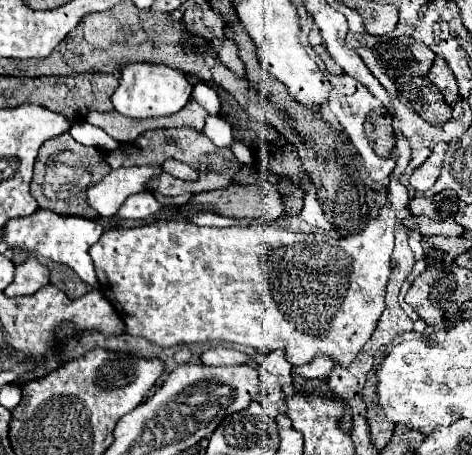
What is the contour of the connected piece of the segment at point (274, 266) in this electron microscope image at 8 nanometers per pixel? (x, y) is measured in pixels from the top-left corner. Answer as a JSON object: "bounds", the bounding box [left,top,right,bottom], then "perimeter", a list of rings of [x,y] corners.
{"bounds":[89,131,411,365],"perimeter":[[[399,131],[395,133],[395,153],[399,157],[397,157],[397,167],[391,173],[391,183],[387,189],[389,191],[387,203],[379,211],[377,219],[369,221],[365,225],[365,229],[355,233],[355,235],[339,239],[339,237],[331,237],[331,235],[323,235],[323,233],[293,233],[293,231],[273,227],[273,225],[269,225],[269,227],[267,225],[249,225],[245,229],[239,229],[239,227],[215,229],[215,227],[197,227],[197,225],[191,225],[189,221],[183,221],[183,219],[159,219],[159,221],[153,221],[149,225],[141,225],[141,227],[133,227],[133,229],[123,229],[123,227],[121,229],[109,229],[99,237],[97,243],[93,243],[89,247],[89,255],[95,263],[95,271],[97,271],[97,279],[99,279],[99,289],[105,295],[105,299],[117,309],[121,321],[125,323],[127,335],[141,335],[159,347],[175,347],[175,345],[199,343],[199,341],[201,343],[205,343],[205,341],[229,341],[229,343],[249,345],[253,349],[269,351],[269,353],[275,349],[283,349],[283,351],[287,351],[287,361],[291,365],[305,365],[317,353],[325,353],[341,365],[349,365],[357,357],[357,353],[363,349],[363,345],[371,339],[375,325],[377,325],[377,321],[385,309],[383,299],[385,299],[385,285],[387,285],[387,279],[391,273],[395,215],[397,215],[397,211],[401,211],[409,203],[407,187],[401,185],[401,175],[405,173],[405,167],[411,159],[411,147]]]}

